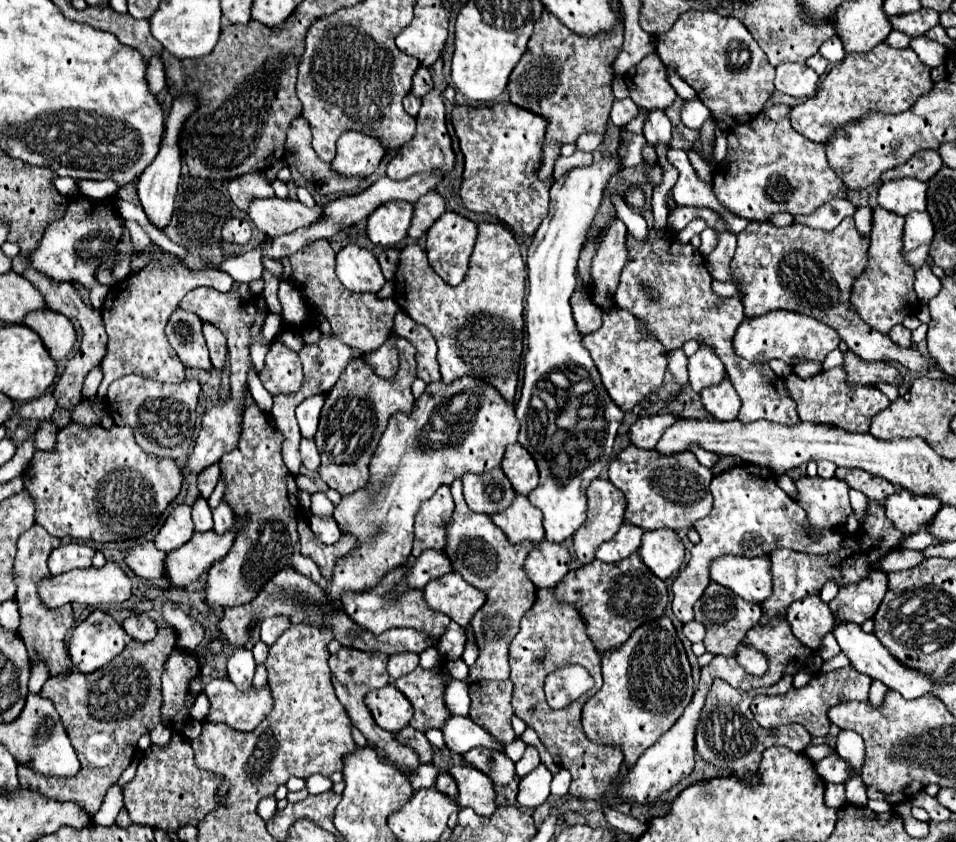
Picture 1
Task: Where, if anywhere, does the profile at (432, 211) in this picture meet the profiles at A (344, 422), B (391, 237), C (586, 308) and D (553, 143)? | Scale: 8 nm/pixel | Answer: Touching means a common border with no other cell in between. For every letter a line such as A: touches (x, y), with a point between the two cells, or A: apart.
A: apart
B: touches (409, 222)
C: apart
D: apart

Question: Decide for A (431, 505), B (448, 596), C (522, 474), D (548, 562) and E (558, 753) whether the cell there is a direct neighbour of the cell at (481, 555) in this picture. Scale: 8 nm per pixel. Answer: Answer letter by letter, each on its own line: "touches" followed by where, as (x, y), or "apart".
A: touches (450, 517)
B: touches (475, 587)
C: apart
D: touches (525, 570)
E: touches (517, 633)

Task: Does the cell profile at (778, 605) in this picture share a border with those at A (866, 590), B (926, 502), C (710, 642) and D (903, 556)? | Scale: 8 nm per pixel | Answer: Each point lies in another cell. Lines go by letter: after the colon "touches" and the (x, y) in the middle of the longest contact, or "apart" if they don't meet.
A: touches (862, 579)
B: touches (891, 520)
C: touches (761, 614)
D: touches (886, 555)

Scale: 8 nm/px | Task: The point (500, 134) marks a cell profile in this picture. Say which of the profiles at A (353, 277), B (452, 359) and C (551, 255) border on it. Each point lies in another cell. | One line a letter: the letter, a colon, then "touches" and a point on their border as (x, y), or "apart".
A: apart
B: touches (510, 230)
C: touches (548, 208)

